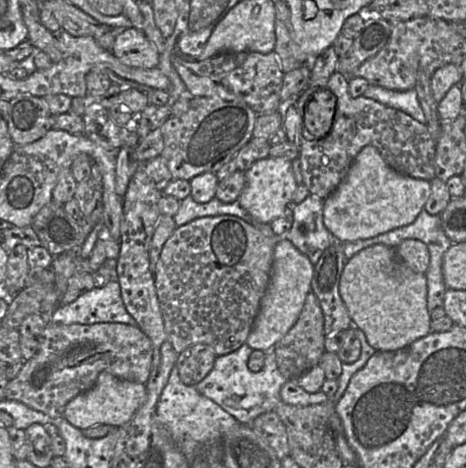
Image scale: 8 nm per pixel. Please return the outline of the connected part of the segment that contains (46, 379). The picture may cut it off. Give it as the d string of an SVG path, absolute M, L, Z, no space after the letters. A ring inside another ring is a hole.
M111 322L91 325L48 323L37 340L37 353L24 362L15 378L8 381L5 400L19 401L52 418L63 417L67 403L78 394L90 390L102 371L145 385L151 372L152 343L138 325Z

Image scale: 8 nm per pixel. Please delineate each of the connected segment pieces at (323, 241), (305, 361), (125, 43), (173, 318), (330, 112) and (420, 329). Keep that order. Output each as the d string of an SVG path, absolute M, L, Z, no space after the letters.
M309 195L291 207L293 224L289 231L278 237L291 241L315 265L335 240L323 223L323 200Z
M310 292L306 296L304 306L296 323L274 346L280 373L287 380L296 380L311 368L320 364L321 357L325 352L324 339L323 312L316 295Z
M133 27L116 36L111 52L130 67L152 69L159 64L160 54L154 44L142 31Z
M234 215L201 217L175 228L160 253L154 282L164 329L177 354L189 346L206 344L223 356L246 343L271 279L275 245L251 223Z
M327 88L316 91L304 112L304 124L316 138L325 137L331 130L336 111L336 96Z
M375 244L347 260L340 277L339 293L354 325L365 333L369 345L376 351L404 348L432 331L432 319L427 309L426 274L414 272L405 266L397 257L395 248Z

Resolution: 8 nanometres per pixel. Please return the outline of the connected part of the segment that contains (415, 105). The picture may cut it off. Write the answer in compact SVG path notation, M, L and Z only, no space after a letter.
M370 85L362 96L376 100L385 106L401 110L420 123L426 124L426 117L415 89L397 91Z

